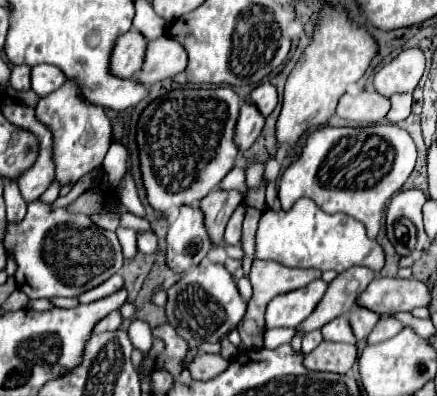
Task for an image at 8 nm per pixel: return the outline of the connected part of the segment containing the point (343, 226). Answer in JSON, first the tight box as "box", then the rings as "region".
{"box":[254,197,384,275],"region":[[[308,197],[298,199],[288,211],[264,209],[256,231],[254,257],[278,261],[286,267],[310,267],[320,271],[334,269],[336,273],[342,273],[354,265],[362,265],[378,275],[384,267],[382,245],[366,235],[366,227],[360,221],[346,213],[324,213]]]}

